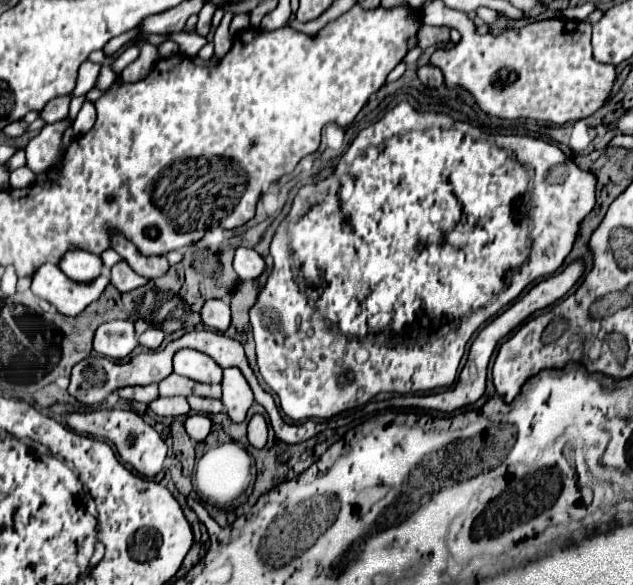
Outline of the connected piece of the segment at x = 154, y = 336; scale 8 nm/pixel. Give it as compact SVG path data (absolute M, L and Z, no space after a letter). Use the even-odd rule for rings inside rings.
M155 327L155 329L147 329L147 331L139 337L139 343L141 343L143 347L147 347L147 349L157 349L157 347L161 345L163 337L165 337L165 333Z

